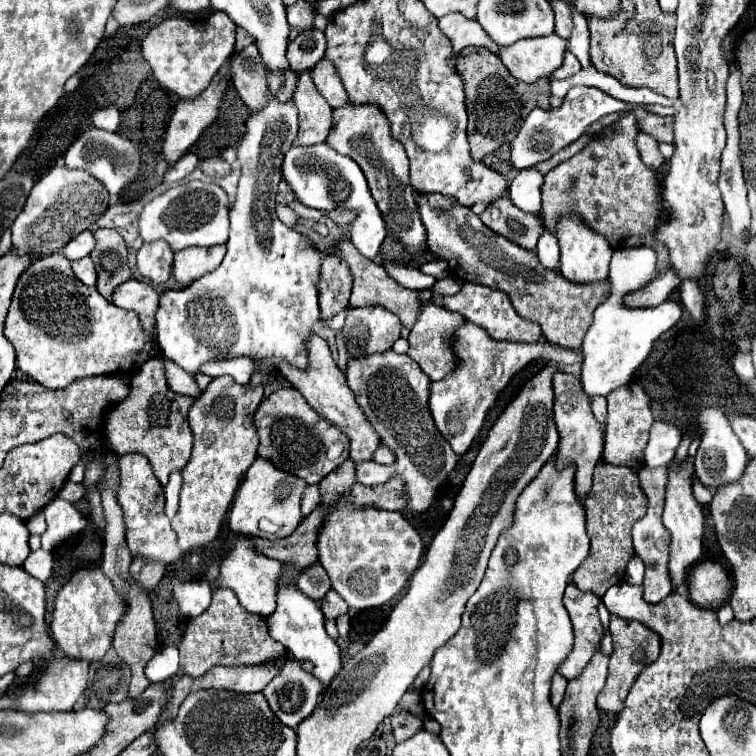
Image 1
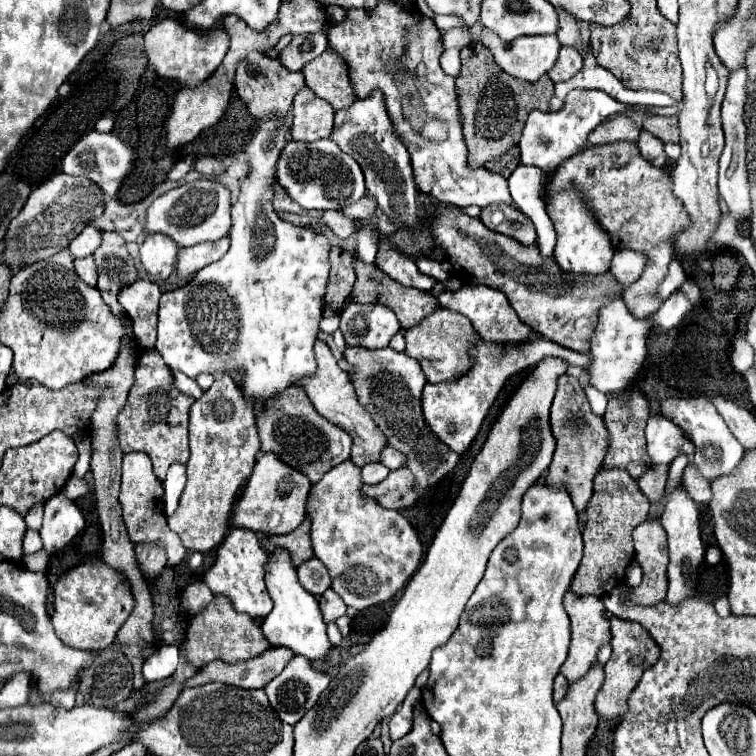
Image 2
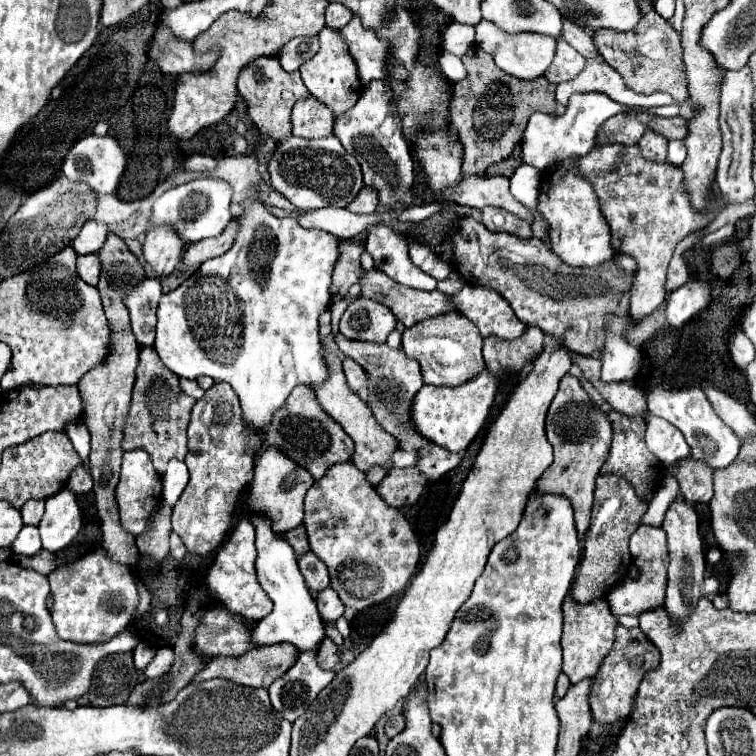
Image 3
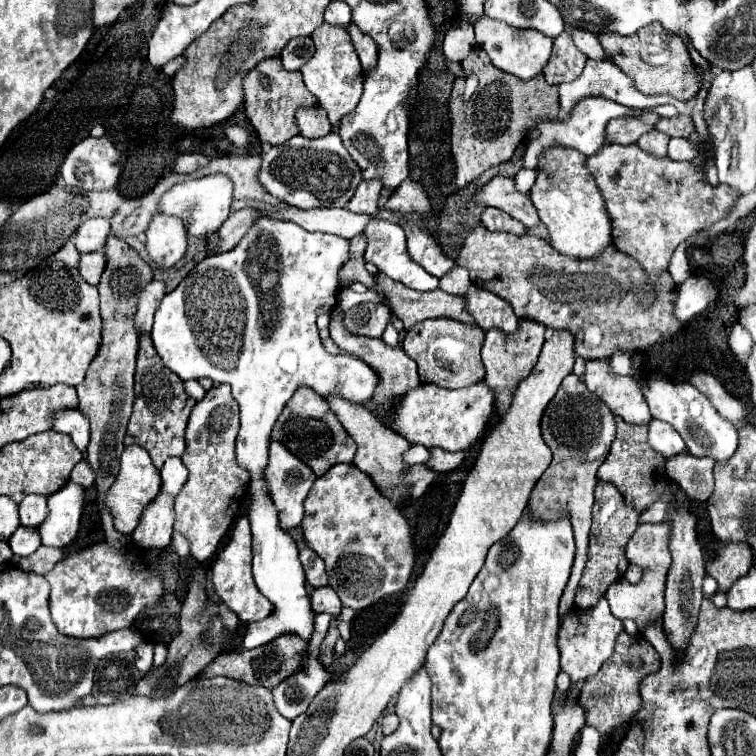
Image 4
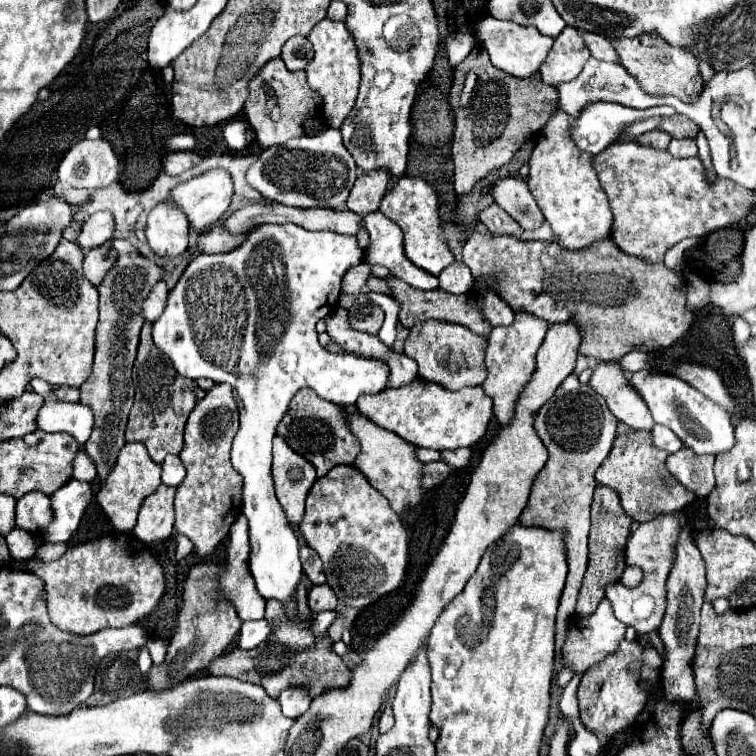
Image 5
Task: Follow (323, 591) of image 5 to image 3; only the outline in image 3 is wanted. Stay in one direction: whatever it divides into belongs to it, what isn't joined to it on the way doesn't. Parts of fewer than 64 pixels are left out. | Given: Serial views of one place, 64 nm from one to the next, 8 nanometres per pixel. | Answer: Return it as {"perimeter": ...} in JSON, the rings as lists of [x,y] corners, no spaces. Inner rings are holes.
{"perimeter":[[[324,588],[318,596],[316,596],[316,606],[318,606],[318,612],[320,616],[326,620],[326,622],[334,622],[342,616],[344,612],[344,604],[342,600],[338,598],[338,594],[332,590],[332,588]]]}

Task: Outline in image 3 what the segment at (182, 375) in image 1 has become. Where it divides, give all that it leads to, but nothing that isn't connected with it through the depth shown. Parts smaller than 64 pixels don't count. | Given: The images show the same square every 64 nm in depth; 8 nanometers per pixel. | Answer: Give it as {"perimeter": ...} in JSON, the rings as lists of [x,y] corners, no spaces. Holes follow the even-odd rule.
{"perimeter":[[[180,378],[180,388],[182,388],[182,392],[186,392],[188,396],[192,396],[196,400],[200,400],[204,396],[204,390],[198,386],[196,380],[184,380],[184,378]]]}

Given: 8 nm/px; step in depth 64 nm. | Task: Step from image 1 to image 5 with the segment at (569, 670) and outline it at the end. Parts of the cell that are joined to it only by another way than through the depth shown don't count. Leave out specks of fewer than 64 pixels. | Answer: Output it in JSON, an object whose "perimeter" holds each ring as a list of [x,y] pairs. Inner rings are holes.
{"perimeter":[[[604,598],[598,606],[598,610],[588,616],[588,618],[578,618],[578,616],[572,616],[570,618],[570,628],[568,628],[568,640],[564,644],[564,660],[562,664],[564,666],[572,666],[576,674],[582,674],[586,672],[590,666],[598,664],[604,656],[612,654],[618,650],[620,642],[624,640],[624,632],[626,632],[626,626],[614,618],[614,610],[608,602],[608,598]]]}

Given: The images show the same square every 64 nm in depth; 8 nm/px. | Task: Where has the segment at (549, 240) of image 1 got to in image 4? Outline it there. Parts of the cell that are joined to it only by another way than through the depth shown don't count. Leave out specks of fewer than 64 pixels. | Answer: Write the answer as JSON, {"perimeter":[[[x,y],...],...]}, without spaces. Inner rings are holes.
{"perimeter":[[[520,170],[516,176],[514,176],[514,182],[516,182],[516,188],[524,194],[530,192],[532,184],[534,184],[534,178],[536,178],[536,172],[534,170]]]}

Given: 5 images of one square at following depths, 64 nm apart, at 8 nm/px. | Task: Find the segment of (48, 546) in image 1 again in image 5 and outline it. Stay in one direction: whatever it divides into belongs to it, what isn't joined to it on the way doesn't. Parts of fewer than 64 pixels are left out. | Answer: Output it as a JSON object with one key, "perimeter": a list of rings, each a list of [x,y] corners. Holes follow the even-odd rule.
{"perimeter":[[[70,480],[52,496],[54,520],[44,532],[44,542],[68,542],[70,536],[76,532],[88,504],[92,502],[94,494],[88,482]]]}

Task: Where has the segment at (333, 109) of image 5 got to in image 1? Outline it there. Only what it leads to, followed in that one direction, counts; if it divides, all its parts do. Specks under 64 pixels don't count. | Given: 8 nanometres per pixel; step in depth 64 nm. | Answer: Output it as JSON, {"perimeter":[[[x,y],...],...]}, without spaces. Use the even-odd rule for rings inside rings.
{"perimeter":[[[322,58],[314,68],[310,68],[310,74],[316,82],[316,88],[322,90],[322,96],[332,108],[342,108],[348,104],[348,96],[344,94],[344,84],[340,82],[336,70],[332,70],[332,62],[328,62],[328,58]]]}

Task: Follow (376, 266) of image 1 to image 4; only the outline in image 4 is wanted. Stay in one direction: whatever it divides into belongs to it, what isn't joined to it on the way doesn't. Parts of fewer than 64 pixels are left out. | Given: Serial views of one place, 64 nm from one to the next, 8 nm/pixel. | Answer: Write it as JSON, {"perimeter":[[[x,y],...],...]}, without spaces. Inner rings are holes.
{"perimeter":[[[376,274],[376,292],[380,296],[384,296],[390,306],[394,306],[394,314],[404,322],[404,328],[408,330],[410,326],[414,326],[416,322],[422,322],[426,318],[452,318],[452,320],[460,320],[460,322],[466,322],[466,324],[474,324],[476,326],[476,320],[468,314],[466,306],[464,306],[464,298],[462,296],[454,296],[454,294],[446,294],[444,290],[434,290],[434,292],[418,292],[418,290],[412,290],[392,278],[388,278],[386,274]]]}

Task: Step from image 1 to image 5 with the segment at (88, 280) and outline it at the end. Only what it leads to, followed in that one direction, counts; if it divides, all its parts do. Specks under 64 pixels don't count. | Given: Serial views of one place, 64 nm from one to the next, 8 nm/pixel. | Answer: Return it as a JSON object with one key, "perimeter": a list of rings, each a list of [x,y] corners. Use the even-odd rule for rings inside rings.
{"perimeter":[[[106,242],[106,246],[92,248],[86,254],[86,258],[84,258],[84,274],[94,286],[98,286],[104,280],[104,274],[108,274],[108,270],[112,270],[114,264],[116,264],[116,254],[112,250],[112,244]]]}

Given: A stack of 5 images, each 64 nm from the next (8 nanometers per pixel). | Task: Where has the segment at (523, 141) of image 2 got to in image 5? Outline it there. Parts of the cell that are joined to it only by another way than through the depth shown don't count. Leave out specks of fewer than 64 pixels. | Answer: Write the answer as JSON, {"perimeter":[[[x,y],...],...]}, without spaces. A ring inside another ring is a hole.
{"perimeter":[[[594,102],[590,106],[586,106],[580,114],[580,118],[576,120],[576,124],[570,128],[570,134],[574,138],[574,142],[590,152],[590,154],[600,154],[602,150],[606,150],[610,144],[618,142],[620,134],[624,132],[626,126],[640,122],[640,120],[648,120],[654,116],[674,116],[674,108],[670,106],[658,106],[658,108],[646,108],[646,110],[636,110],[636,108],[628,108],[628,106],[620,106],[620,104],[608,104],[608,102]]]}

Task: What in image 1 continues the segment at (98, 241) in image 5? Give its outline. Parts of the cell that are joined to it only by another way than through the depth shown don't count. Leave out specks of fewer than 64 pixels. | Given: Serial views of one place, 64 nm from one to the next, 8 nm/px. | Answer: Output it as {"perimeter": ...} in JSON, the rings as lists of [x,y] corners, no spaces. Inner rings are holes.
{"perimeter":[[[84,230],[64,246],[64,254],[66,254],[68,260],[80,260],[80,258],[84,258],[92,252],[92,246],[96,246],[94,232]]]}

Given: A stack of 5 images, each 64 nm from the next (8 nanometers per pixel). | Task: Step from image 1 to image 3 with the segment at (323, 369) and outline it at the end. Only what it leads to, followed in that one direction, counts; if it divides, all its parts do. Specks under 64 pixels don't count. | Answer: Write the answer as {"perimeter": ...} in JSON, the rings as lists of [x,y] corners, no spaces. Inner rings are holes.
{"perimeter":[[[324,350],[324,358],[328,362],[328,368],[330,368],[330,378],[326,380],[324,386],[316,388],[316,398],[320,402],[320,406],[324,406],[324,410],[346,430],[346,434],[350,434],[350,438],[354,440],[356,444],[356,450],[354,450],[354,458],[352,462],[360,468],[360,470],[370,470],[372,466],[380,466],[380,468],[386,468],[390,470],[392,468],[392,454],[396,450],[400,450],[400,442],[396,442],[396,438],[392,438],[392,434],[388,434],[374,418],[374,414],[368,410],[368,406],[356,396],[350,392],[350,388],[346,386],[346,378],[344,378],[344,372],[342,372],[342,362],[340,358],[330,352],[330,350]]]}

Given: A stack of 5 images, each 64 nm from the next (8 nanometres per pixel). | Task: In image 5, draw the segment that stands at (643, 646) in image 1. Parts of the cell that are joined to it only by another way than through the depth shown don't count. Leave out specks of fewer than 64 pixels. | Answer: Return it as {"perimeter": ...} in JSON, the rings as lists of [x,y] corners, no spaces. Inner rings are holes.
{"perimeter":[[[622,640],[620,648],[604,662],[598,662],[582,676],[580,686],[576,690],[576,698],[580,704],[580,720],[582,724],[598,736],[598,740],[610,740],[614,734],[624,732],[628,726],[636,722],[646,702],[650,700],[662,668],[662,656],[654,646],[642,648],[638,642]],[[640,682],[648,682],[650,688],[642,688]]]}

